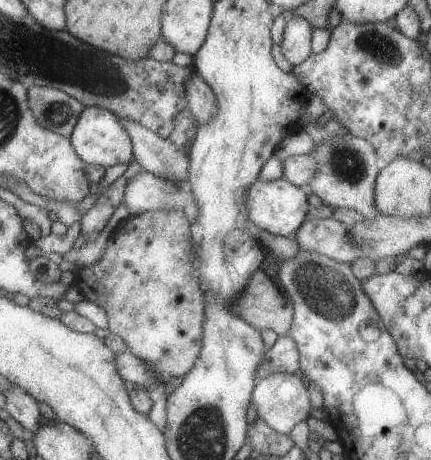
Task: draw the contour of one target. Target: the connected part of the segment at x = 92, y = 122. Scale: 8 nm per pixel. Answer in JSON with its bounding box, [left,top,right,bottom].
[72,106,136,167]

